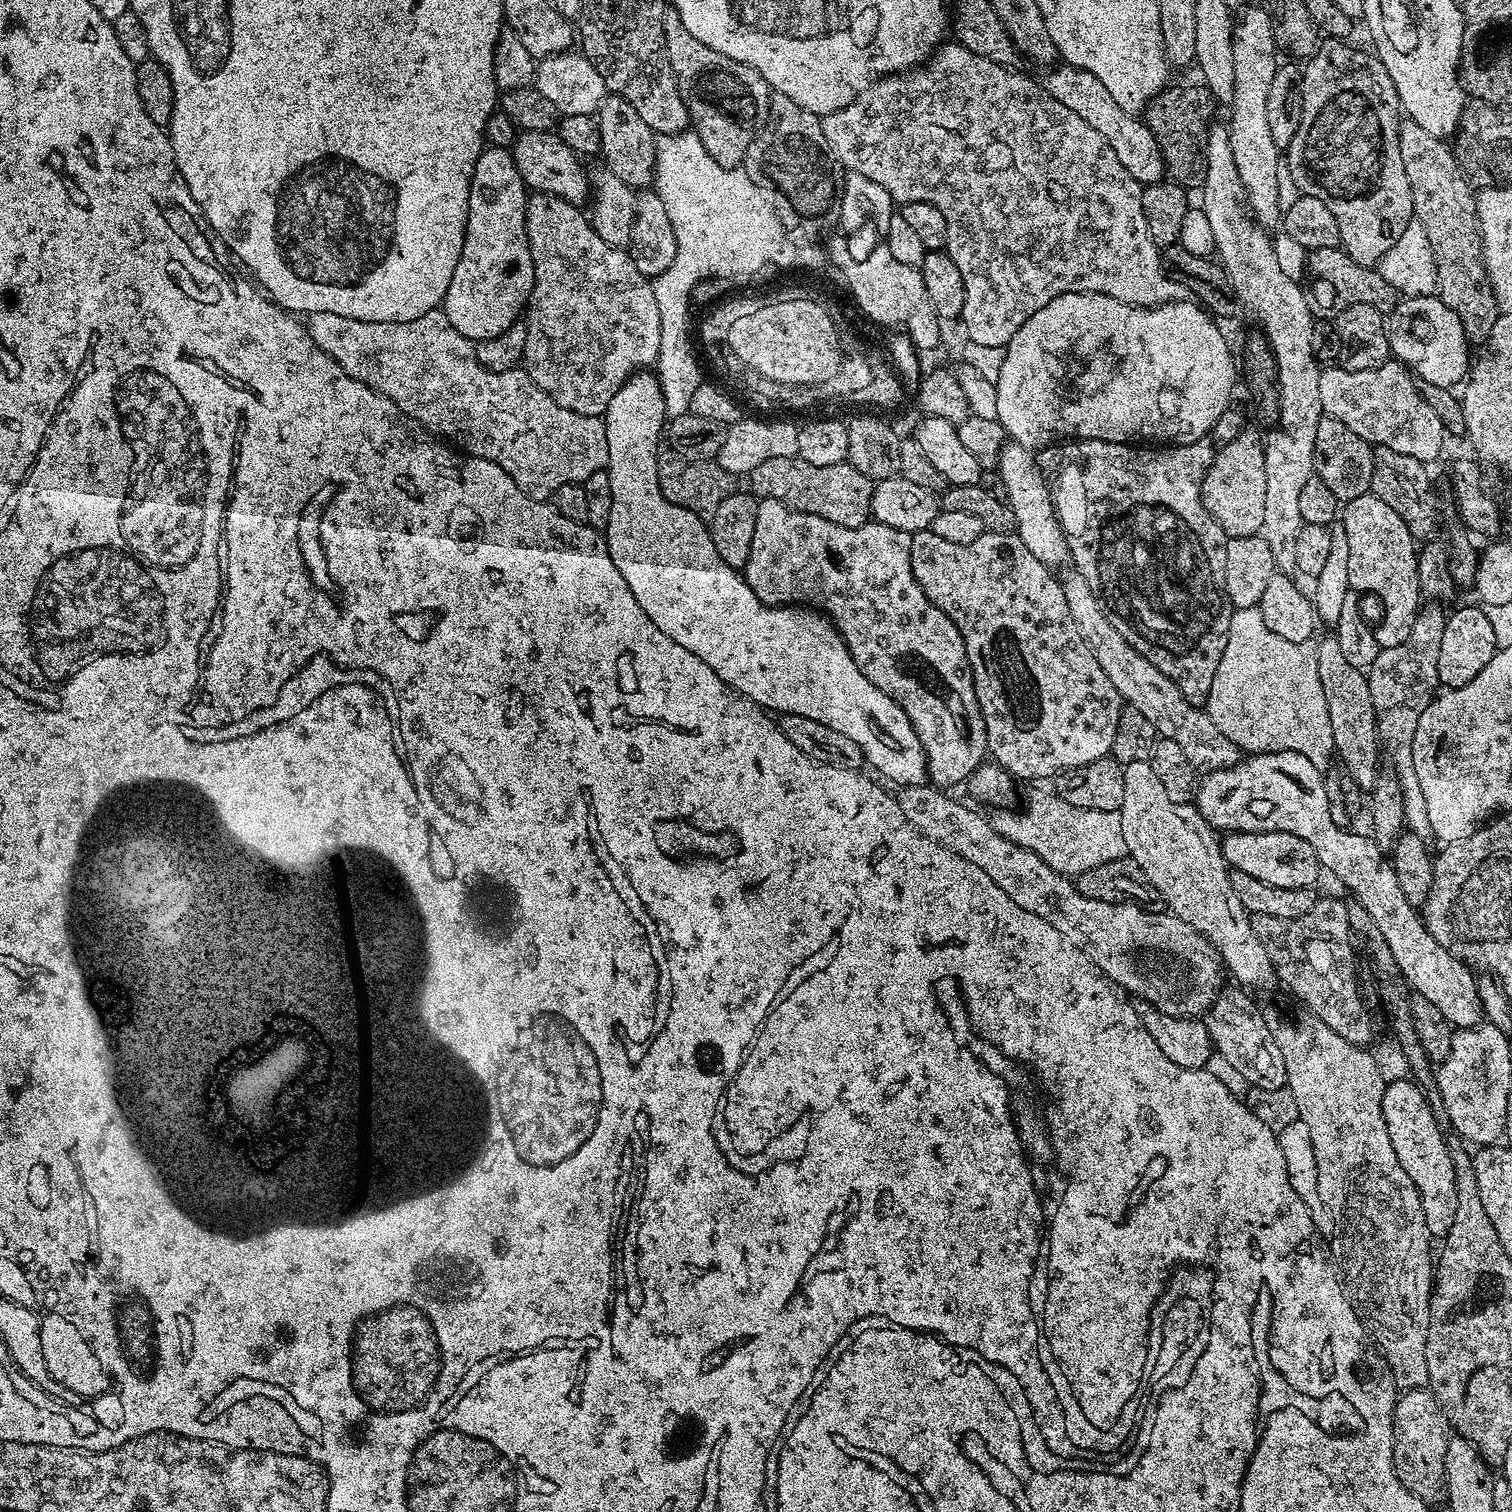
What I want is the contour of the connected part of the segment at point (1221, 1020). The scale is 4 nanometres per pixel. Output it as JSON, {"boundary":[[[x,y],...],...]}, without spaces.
{"boundary":[[[1236,986],[1220,989],[1216,1000],[1206,1013],[1208,1033],[1215,1052],[1227,1058],[1248,1080],[1249,1085],[1262,1090],[1278,1090],[1287,1085],[1286,1062],[1282,1062],[1282,1050],[1270,1034],[1264,1021],[1261,1005],[1251,1000],[1247,991]]]}

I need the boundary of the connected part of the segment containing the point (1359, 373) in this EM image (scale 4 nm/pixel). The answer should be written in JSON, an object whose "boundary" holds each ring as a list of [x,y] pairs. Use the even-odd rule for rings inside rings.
{"boundary":[[[1390,358],[1382,366],[1370,370],[1346,370],[1339,366],[1328,366],[1318,378],[1318,395],[1322,397],[1322,410],[1330,418],[1338,418],[1349,430],[1354,430],[1358,438],[1378,448],[1398,450],[1398,454],[1410,454],[1425,462],[1436,460],[1444,448],[1446,431],[1438,415],[1430,410],[1422,394],[1416,388],[1413,373],[1405,368],[1399,360]]]}

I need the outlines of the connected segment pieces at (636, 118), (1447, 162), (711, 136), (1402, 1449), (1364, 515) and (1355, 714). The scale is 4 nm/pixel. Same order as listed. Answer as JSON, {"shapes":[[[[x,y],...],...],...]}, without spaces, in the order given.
{"shapes":[[[[605,95],[600,108],[594,113],[594,119],[600,135],[599,155],[604,156],[603,167],[611,170],[617,178],[622,178],[622,182],[633,190],[647,189],[656,175],[657,133],[642,122],[638,110],[634,110],[634,106],[621,96]]],[[[1401,119],[1398,151],[1402,154],[1402,166],[1406,166],[1406,179],[1410,181],[1413,217],[1422,222],[1426,238],[1430,238],[1430,250],[1434,250],[1438,274],[1436,295],[1458,314],[1469,345],[1483,345],[1494,326],[1498,309],[1484,265],[1476,192],[1460,169],[1455,151],[1444,144],[1447,143],[1441,137],[1422,130],[1418,122]]],[[[665,7],[662,30],[666,30],[666,54],[670,58],[678,94],[682,102],[686,102],[691,127],[702,146],[706,146],[706,154],[723,168],[741,167],[746,150],[750,150],[750,142],[754,142],[768,121],[768,84],[758,70],[734,62],[734,58],[726,58],[726,54],[718,54],[718,50],[710,50],[706,42],[698,42],[698,38],[682,26],[676,8]]],[[[1414,1388],[1397,1399],[1392,1411],[1392,1461],[1398,1482],[1430,1506],[1446,1496],[1446,1450],[1450,1425],[1443,1408],[1431,1391]]],[[[1371,494],[1347,501],[1342,508],[1346,546],[1350,546],[1350,589],[1357,594],[1369,592],[1380,599],[1384,617],[1374,631],[1380,648],[1402,646],[1414,630],[1416,616],[1422,607],[1418,578],[1418,541],[1406,530],[1406,522],[1390,510],[1382,498]]],[[[1328,636],[1320,644],[1317,643],[1316,657],[1337,759],[1339,763],[1341,760],[1347,774],[1356,785],[1364,790],[1371,789],[1380,775],[1378,762],[1380,763],[1382,756],[1379,751],[1376,715],[1367,677],[1361,669],[1347,661],[1334,636]]]]}

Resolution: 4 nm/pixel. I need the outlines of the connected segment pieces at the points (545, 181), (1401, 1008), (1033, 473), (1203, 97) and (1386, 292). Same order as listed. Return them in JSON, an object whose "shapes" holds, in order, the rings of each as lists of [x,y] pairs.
{"shapes":[[[[542,130],[521,131],[516,141],[512,143],[512,157],[514,166],[518,166],[518,174],[522,174],[524,187],[533,193],[546,192],[550,196],[562,198],[570,204],[583,205],[590,196],[590,176],[582,165],[581,157],[576,155],[566,142],[555,131]]],[[[1355,902],[1348,904],[1348,926],[1349,929],[1358,935],[1364,936],[1364,948],[1368,951],[1368,956],[1372,959],[1372,964],[1376,967],[1376,992],[1380,995],[1380,1004],[1384,1007],[1384,1012],[1388,1015],[1388,1024],[1392,1027],[1392,1036],[1396,1039],[1396,1044],[1400,1047],[1400,1052],[1404,1055],[1406,1063],[1412,1067],[1411,1079],[1421,1086],[1428,1086],[1433,1083],[1434,1072],[1430,1067],[1430,1061],[1426,1050],[1422,1050],[1422,1042],[1418,1042],[1418,1034],[1414,1031],[1414,1022],[1410,1018],[1410,989],[1404,977],[1398,970],[1398,962],[1394,962],[1394,954],[1390,954],[1390,946],[1378,934],[1378,926],[1374,926],[1370,914],[1366,914],[1366,909]]],[[[1020,454],[1024,455],[1020,457],[1008,455],[1001,455],[998,471],[1002,478],[1002,486],[1006,486],[1004,500],[1014,512],[1015,535],[1020,537],[1022,546],[1026,546],[1026,550],[1030,550],[1030,554],[1038,558],[1038,562],[1042,562],[1047,568],[1059,569],[1059,564],[1067,565],[1070,560],[1068,536],[1060,525],[1046,478],[1031,455]]],[[[1174,84],[1156,95],[1144,111],[1145,124],[1159,144],[1167,177],[1186,190],[1201,189],[1205,182],[1204,152],[1214,107],[1212,95],[1202,84],[1186,87]]],[[[1343,247],[1309,251],[1306,292],[1313,309],[1328,318],[1359,304],[1374,306],[1374,310],[1387,314],[1394,311],[1398,303],[1398,294],[1394,286],[1390,286],[1390,282],[1382,278],[1379,270],[1354,262],[1354,258],[1350,258]]]]}

